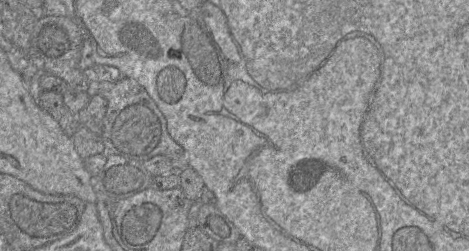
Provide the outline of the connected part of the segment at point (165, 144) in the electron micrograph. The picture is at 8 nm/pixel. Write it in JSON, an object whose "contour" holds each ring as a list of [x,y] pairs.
{"contour":[[[122,77],[118,81],[99,82],[97,94],[107,100],[101,135],[105,146],[104,154],[120,155],[139,162],[164,155],[172,161],[175,172],[188,167],[186,151],[171,138],[164,115],[137,81]]]}

